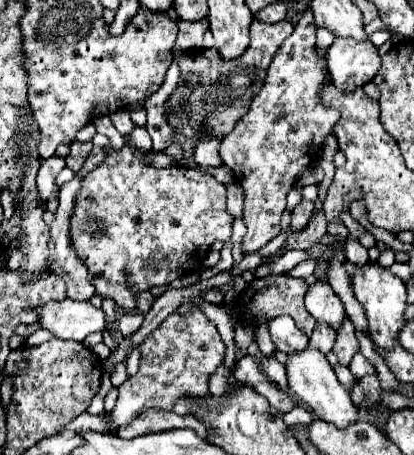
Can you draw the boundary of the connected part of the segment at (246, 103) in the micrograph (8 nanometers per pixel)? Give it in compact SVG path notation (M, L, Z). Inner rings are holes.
M258 19L252 21L250 25L250 45L244 51L242 57L238 59L222 59L218 55L216 49L192 49L188 53L184 53L180 57L180 79L178 79L178 87L176 91L170 95L170 99L166 101L166 121L170 113L178 113L182 115L182 97L188 103L188 109L184 109L186 121L190 123L190 127L194 129L192 137L186 137L182 131L172 129L172 143L182 147L184 159L194 157L194 149L198 145L198 141L202 139L202 133L210 135L210 137L226 137L234 125L238 123L238 119L242 119L242 115L246 115L246 111L250 109L252 99L258 95L258 91L262 89L262 83L266 79L266 71L268 65L274 57L274 53L280 49L280 45L284 43L284 39L294 31L292 21L284 19L278 21L274 25L270 23L262 23ZM190 75L198 75L200 79L192 85L190 83ZM182 87L190 87L190 91L186 91L186 95L182 95Z

